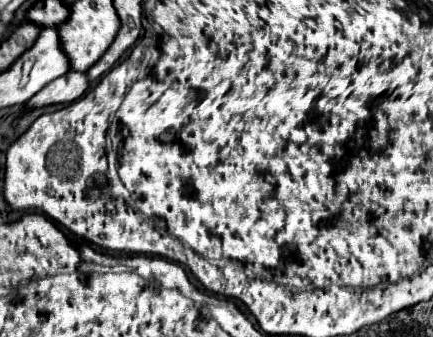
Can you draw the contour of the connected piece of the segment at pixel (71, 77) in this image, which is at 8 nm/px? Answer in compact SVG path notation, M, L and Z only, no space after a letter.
M69 71L63 77L57 77L55 81L47 83L39 93L35 93L29 101L29 109L39 109L47 105L59 105L59 103L71 103L79 99L89 87L89 79L85 73Z

